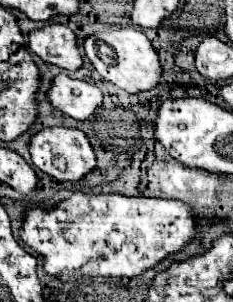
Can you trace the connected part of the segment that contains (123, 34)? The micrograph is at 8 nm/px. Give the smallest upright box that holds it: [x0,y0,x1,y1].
[84,26,162,94]

